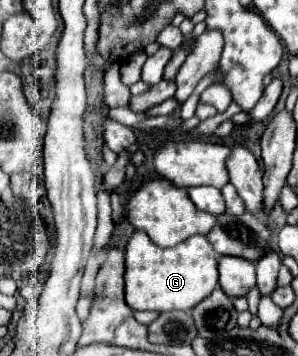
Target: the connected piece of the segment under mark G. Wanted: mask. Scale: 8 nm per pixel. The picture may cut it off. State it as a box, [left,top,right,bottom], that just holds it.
[125,231,217,311]

